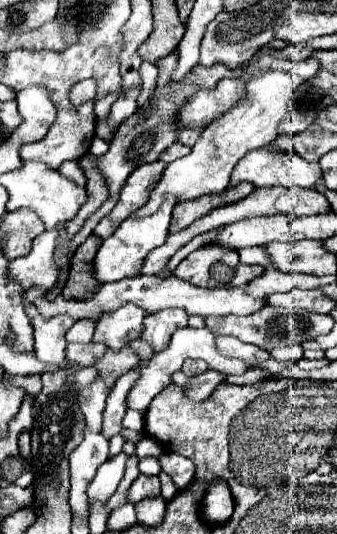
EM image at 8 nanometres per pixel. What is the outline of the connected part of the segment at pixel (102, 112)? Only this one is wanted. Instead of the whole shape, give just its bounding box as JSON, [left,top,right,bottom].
[95,92,121,118]

